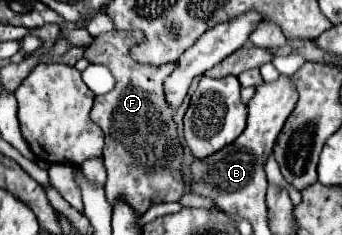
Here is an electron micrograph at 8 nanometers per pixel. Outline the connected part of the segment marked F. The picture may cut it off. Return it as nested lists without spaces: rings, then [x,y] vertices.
[[[109,31],[95,37],[83,55],[91,63],[109,67],[117,81],[113,91],[95,97],[91,109],[91,119],[105,131],[106,199],[111,207],[125,201],[137,213],[145,213],[153,203],[179,201],[189,191],[183,173],[185,153],[173,121],[177,111],[167,103],[163,89],[165,79],[177,69],[177,61],[155,67],[133,59],[131,49],[143,41],[141,31]]]

